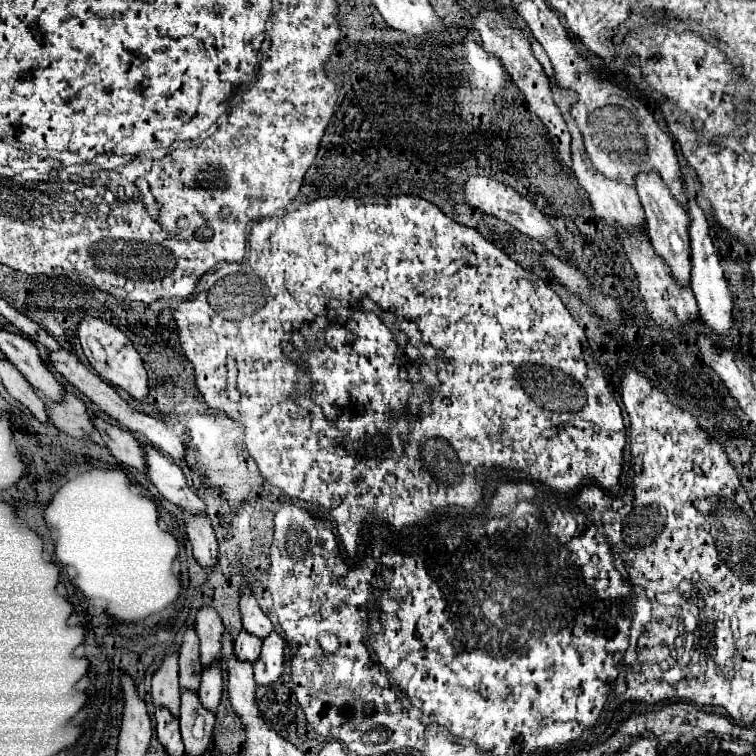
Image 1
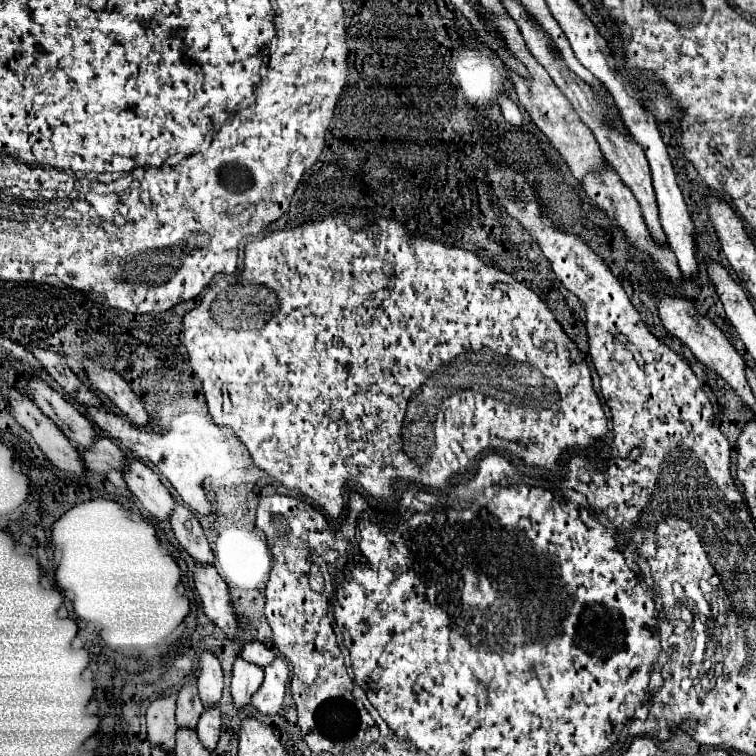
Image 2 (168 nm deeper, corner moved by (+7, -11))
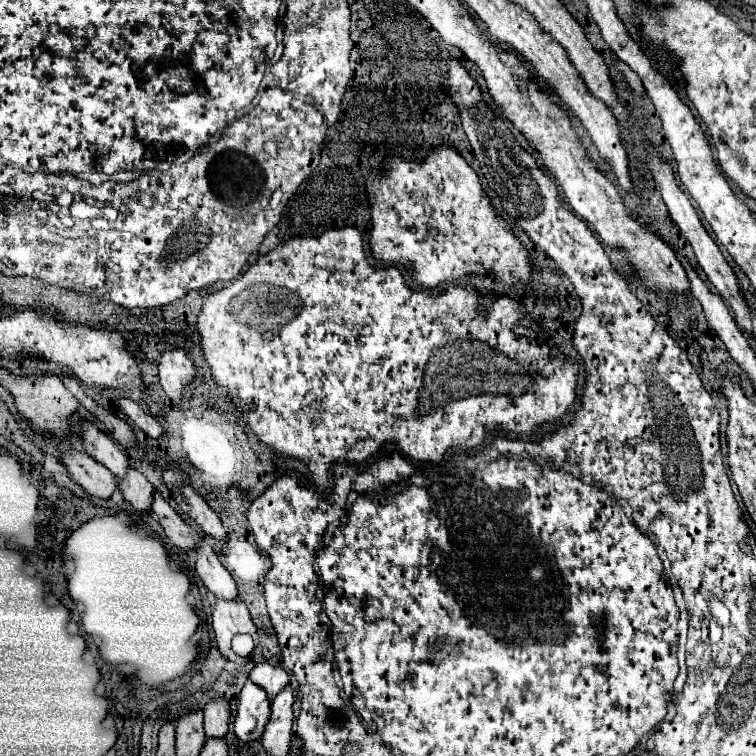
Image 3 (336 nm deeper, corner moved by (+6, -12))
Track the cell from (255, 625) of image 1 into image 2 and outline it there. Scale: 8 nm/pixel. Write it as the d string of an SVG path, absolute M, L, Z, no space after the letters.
M249 641L249 643L245 643L241 657L247 659L249 663L257 663L259 667L265 667L265 665L269 665L275 659L273 651L265 643L261 643L261 641Z

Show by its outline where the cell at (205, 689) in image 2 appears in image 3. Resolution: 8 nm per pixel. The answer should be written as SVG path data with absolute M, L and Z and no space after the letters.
M226 698L212 700L204 710L206 738L224 738L230 730L230 706Z

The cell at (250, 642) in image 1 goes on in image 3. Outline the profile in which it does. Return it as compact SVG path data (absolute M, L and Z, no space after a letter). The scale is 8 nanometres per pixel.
M246 682L246 686L242 688L240 700L238 700L238 714L234 720L234 732L238 736L238 740L248 742L248 740L260 740L262 732L266 730L270 718L270 702L266 700L266 692L262 692L262 688L258 688L252 682Z

